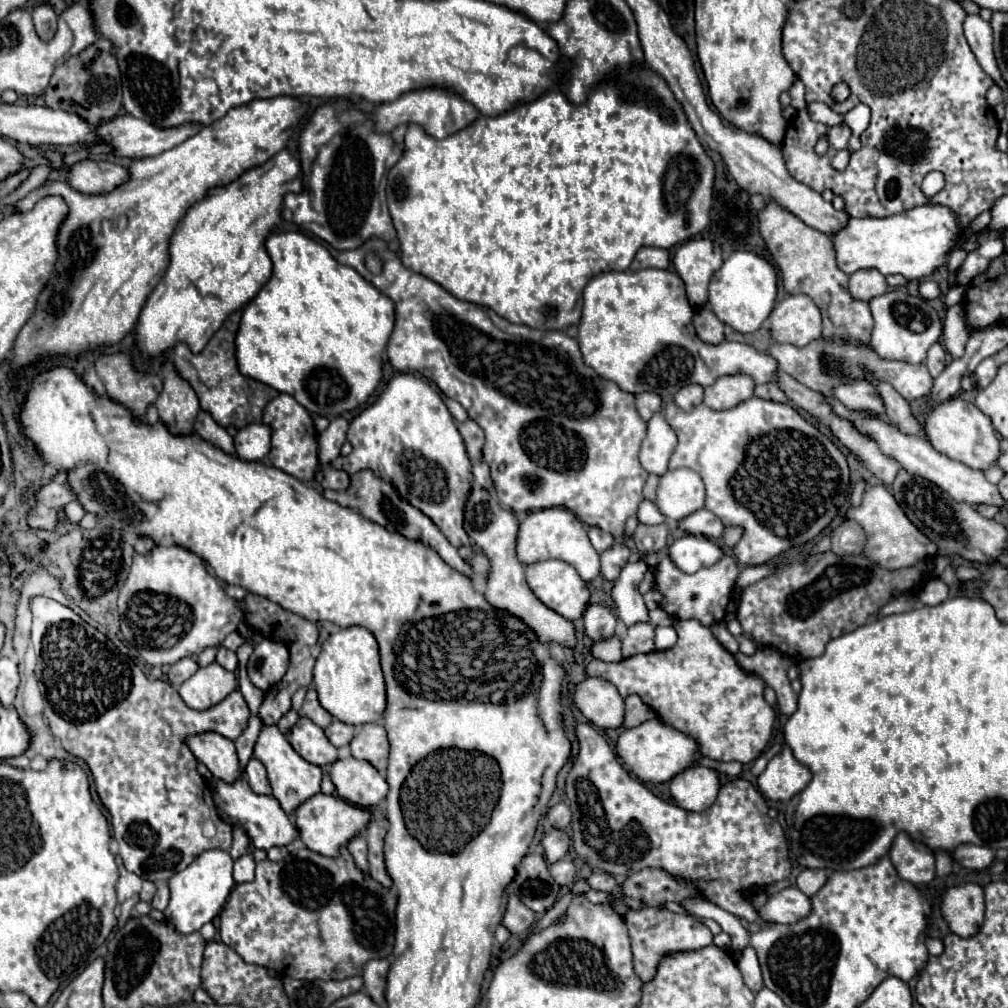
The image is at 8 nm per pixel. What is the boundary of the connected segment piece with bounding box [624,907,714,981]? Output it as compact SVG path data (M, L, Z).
M644 907L638 911L626 913L626 925L632 941L632 957L634 957L634 971L642 981L652 979L656 973L656 963L660 963L660 955L668 955L672 951L694 951L706 945L712 945L712 931L690 915L672 913L658 907Z

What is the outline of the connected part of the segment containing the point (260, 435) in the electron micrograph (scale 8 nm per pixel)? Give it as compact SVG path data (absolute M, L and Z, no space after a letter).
M250 423L234 437L236 453L244 461L260 461L270 451L270 427L266 423Z

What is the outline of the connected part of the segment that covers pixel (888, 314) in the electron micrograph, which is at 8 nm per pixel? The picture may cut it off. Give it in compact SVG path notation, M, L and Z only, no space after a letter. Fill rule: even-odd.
M904 289L888 291L870 301L870 311L874 317L874 331L872 331L872 347L880 353L882 359L896 359L906 363L922 363L930 345L934 345L942 335L942 321L938 313L916 295L910 295Z

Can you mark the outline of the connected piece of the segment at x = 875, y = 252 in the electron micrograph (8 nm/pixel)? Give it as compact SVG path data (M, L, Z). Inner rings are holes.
M926 203L886 219L850 217L848 225L832 237L832 243L836 247L838 267L848 275L858 269L878 269L882 275L900 273L908 279L922 279L946 265L954 249L964 249L966 253L978 249L978 241L984 233L988 233L988 227L982 231L958 231L958 217L952 209Z

